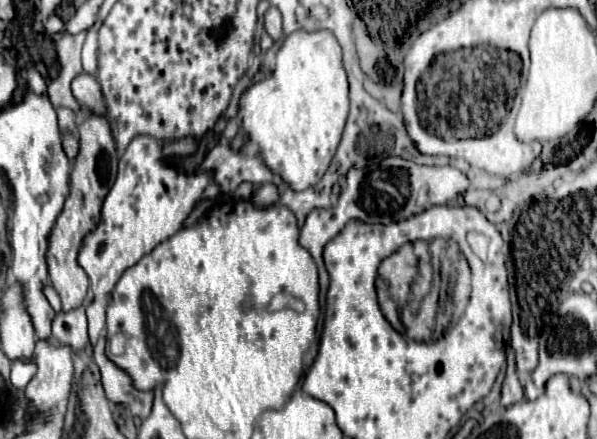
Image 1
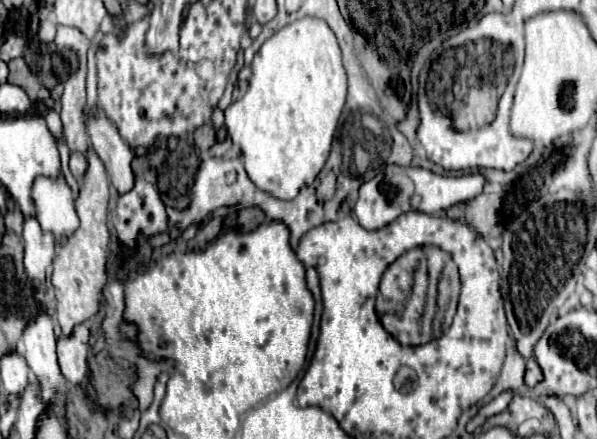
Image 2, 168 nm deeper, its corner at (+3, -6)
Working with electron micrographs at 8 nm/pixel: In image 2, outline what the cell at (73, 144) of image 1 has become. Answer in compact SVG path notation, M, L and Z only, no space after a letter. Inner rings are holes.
M72 153L72 155L70 155L70 171L72 171L72 175L74 175L78 181L84 177L86 167L88 167L86 155L82 155L82 153Z

